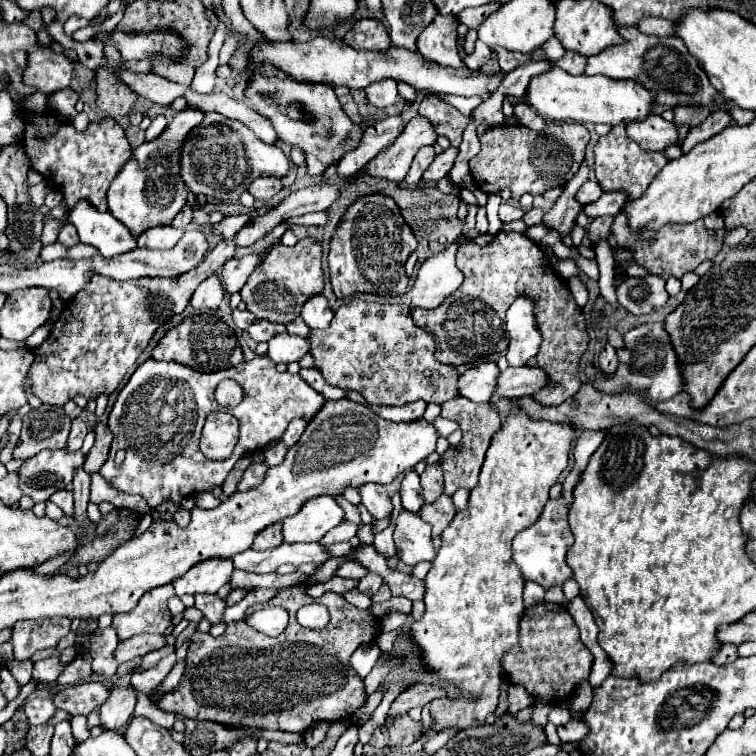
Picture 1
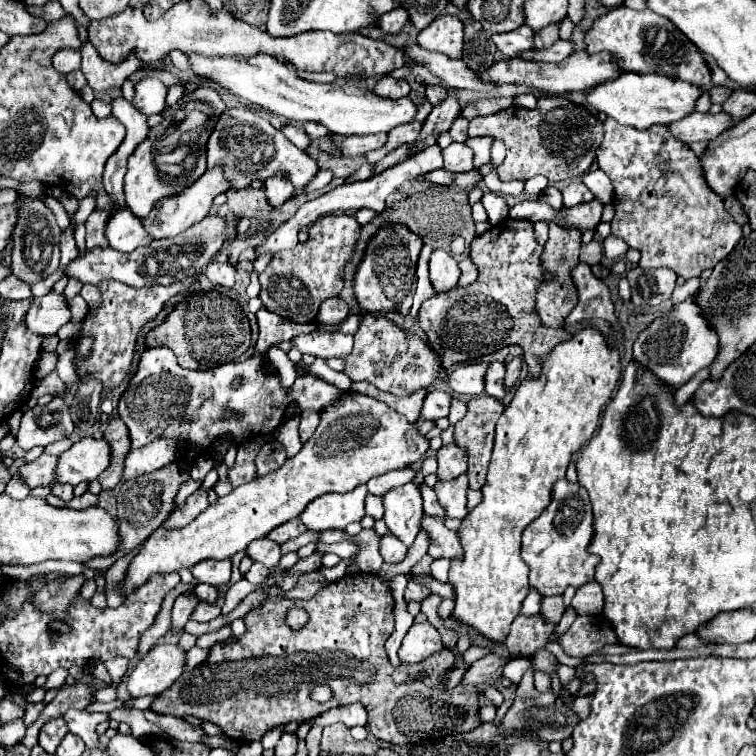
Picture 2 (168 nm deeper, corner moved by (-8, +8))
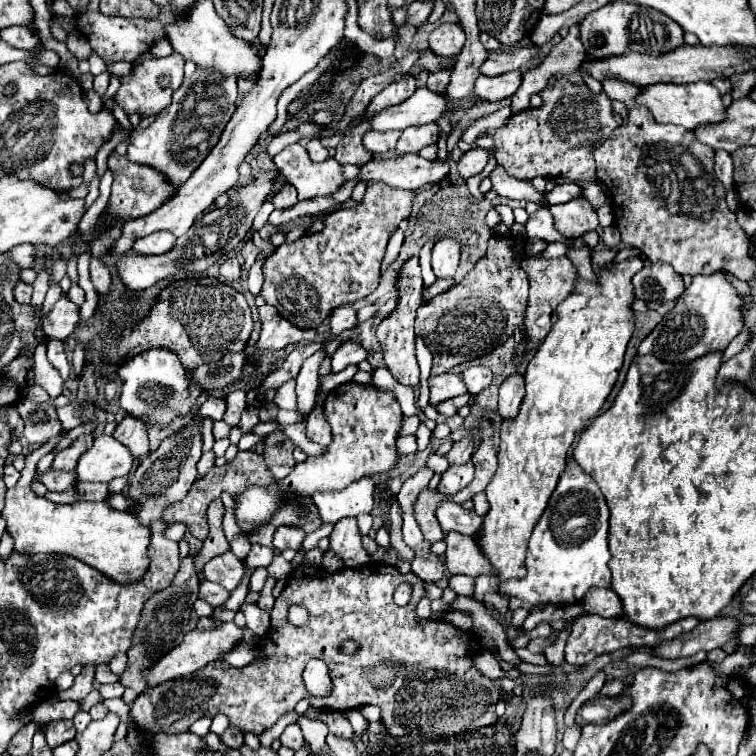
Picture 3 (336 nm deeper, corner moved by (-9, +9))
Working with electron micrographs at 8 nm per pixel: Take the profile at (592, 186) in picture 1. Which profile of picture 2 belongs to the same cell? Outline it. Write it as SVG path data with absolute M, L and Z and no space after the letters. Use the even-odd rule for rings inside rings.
M571 182L571 184L567 184L561 194L563 194L563 206L567 206L567 208L593 200L591 190L583 182Z

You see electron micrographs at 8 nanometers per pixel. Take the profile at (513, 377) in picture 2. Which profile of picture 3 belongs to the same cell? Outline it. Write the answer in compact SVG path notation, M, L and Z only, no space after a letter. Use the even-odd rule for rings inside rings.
M512 373L500 385L500 397L498 397L500 415L504 419L516 417L522 399L524 399L524 377L520 373Z

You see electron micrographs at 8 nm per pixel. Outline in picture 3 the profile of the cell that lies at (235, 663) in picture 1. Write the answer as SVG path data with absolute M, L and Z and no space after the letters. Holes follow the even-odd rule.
M372 563L360 569L340 569L336 573L328 573L322 567L314 565L302 565L300 573L294 573L288 579L286 589L280 593L276 599L274 611L272 611L272 627L268 637L274 643L274 655L270 657L256 657L252 663L244 667L230 667L228 663L222 661L212 661L198 673L194 673L188 683L176 683L176 681L166 681L158 685L158 689L146 689L140 693L130 709L132 719L138 727L158 733L184 733L188 727L204 717L204 715L226 715L230 723L244 733L254 733L260 737L266 729L270 729L284 713L294 711L298 701L308 699L314 707L318 709L334 709L334 711L346 711L346 709L358 709L362 705L378 705L382 723L386 731L394 737L402 735L460 735L470 729L462 729L462 725L494 725L496 713L494 707L500 699L500 685L484 675L474 667L472 657L478 651L478 641L472 633L460 631L454 625L446 621L430 621L430 619L420 619L416 617L416 605L424 595L424 585L420 577L414 577L414 573L408 573L406 577L394 567L386 563ZM406 579L406 583L412 585L412 597L406 607L398 607L392 599L396 587ZM298 603L304 605L310 613L310 621L306 627L298 629L292 627L286 619L286 609L288 605ZM344 641L356 641L358 651L356 653L344 653L342 643ZM310 659L322 659L332 675L334 681L334 691L326 699L312 699L304 687L302 681L302 671L304 665ZM454 667L470 667L470 683L464 685L466 681L454 681Z

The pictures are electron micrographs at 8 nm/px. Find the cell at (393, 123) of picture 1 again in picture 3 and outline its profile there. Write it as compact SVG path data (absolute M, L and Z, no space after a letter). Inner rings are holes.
M426 123L422 127L410 127L402 131L402 137L396 143L396 153L418 153L422 147L436 143L440 129L434 123Z

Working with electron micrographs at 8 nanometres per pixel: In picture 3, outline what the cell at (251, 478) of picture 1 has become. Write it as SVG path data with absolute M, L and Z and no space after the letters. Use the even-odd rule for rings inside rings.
M280 431L270 433L266 437L266 445L264 445L264 461L268 465L268 469L272 471L274 479L280 479L284 475L290 473L290 469L294 467L294 443L290 439L286 439Z

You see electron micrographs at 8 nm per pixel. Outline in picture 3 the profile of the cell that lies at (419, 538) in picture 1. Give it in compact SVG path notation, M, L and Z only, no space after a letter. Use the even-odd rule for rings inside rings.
M450 531L444 537L444 541L446 541L444 563L450 573L478 577L486 573L486 569L490 569L490 565L486 565L486 557L478 553L478 547L474 545L472 537Z

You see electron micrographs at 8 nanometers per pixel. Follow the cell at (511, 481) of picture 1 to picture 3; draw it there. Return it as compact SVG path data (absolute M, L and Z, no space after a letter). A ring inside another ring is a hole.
M628 257L618 265L606 267L596 285L578 279L574 293L558 305L560 321L554 323L526 367L526 397L518 415L502 421L498 469L486 487L490 511L482 517L482 529L476 537L494 573L474 579L474 599L494 609L500 617L510 611L510 597L500 593L498 587L508 579L526 577L526 545L558 477L566 469L566 453L576 433L600 413L618 379L624 351L634 331L634 287L630 279L642 267L640 257Z

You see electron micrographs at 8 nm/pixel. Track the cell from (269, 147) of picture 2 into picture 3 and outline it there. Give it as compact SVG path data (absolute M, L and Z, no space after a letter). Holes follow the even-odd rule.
M294 143L274 155L272 163L280 175L298 189L298 199L334 193L338 185L346 181L342 177L342 165L338 161L330 157L322 163L316 163L308 157L308 151L300 143Z

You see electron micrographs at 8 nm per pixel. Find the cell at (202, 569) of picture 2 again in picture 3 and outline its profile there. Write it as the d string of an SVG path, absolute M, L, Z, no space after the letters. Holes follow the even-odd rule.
M226 551L222 555L212 557L206 563L204 575L208 581L214 581L214 583L222 585L224 589L232 591L234 587L238 587L242 575L244 575L244 563L232 551Z

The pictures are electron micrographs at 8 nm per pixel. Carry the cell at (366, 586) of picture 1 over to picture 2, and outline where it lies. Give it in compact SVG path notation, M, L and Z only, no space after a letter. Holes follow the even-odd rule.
M387 532L387 534L381 538L379 552L381 552L381 556L383 556L385 562L389 562L389 564L399 564L399 562L405 558L405 554L407 554L407 546L405 546L399 538L395 538L391 532Z

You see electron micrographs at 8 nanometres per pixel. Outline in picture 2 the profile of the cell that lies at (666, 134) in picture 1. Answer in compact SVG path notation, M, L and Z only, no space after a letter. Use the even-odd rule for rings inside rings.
M693 112L687 118L669 124L669 130L685 144L693 144L699 140L711 142L717 140L723 132L727 132L733 126L733 118L725 112L719 114L701 114L701 112Z

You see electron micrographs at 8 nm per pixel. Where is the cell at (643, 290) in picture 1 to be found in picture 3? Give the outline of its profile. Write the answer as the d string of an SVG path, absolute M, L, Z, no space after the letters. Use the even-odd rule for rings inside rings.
M664 263L644 267L632 277L632 283L636 297L642 299L648 309L658 309L662 303L680 297L684 291L682 277Z

